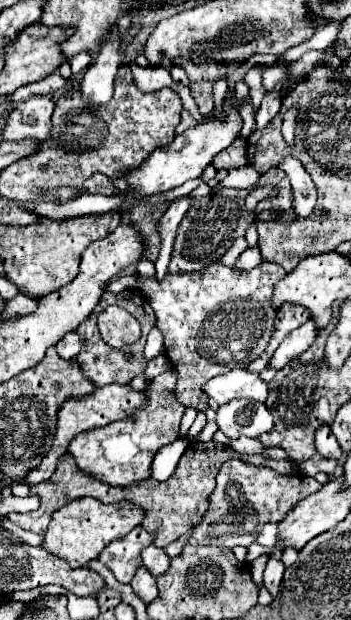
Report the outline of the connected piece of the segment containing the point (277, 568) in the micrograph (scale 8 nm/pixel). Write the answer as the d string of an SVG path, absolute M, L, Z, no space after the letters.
M270 558L266 564L266 570L264 570L264 588L268 588L268 592L272 596L276 596L280 590L282 574L284 574L284 564L276 558Z

